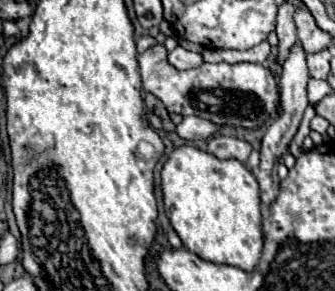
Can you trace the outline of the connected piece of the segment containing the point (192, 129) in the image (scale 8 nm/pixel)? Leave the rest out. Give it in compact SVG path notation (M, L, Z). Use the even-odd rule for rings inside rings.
M183 117L183 121L177 125L177 135L185 141L197 141L213 137L221 127L213 125L211 121L205 121L201 117Z

